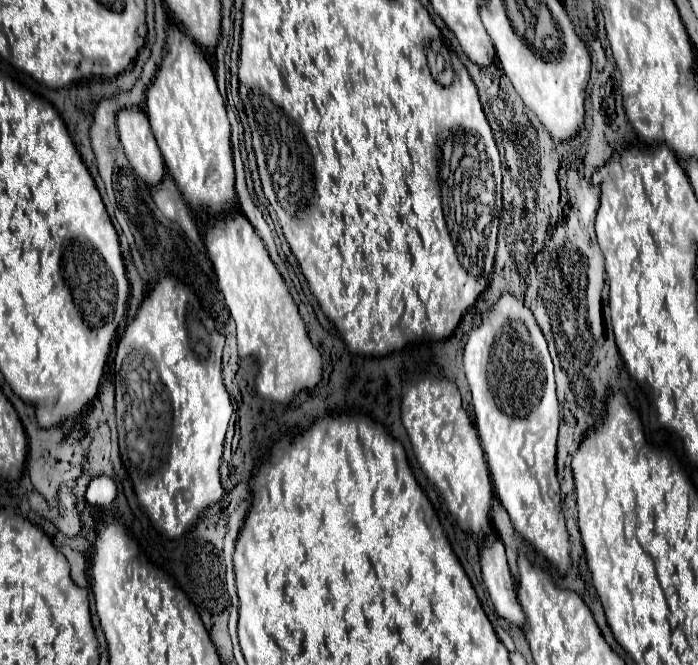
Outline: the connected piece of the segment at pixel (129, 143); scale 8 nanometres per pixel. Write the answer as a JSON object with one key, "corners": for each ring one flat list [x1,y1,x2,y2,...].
{"corners":[[138,107,122,109,118,113,118,135,134,173,148,187,158,187,164,179,164,159,146,113]]}

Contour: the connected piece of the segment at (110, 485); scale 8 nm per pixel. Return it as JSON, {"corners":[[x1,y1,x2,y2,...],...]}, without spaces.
{"corners":[[102,475,102,477,94,477,90,481,88,491,86,491,86,499,92,505,96,505,96,507,100,507,100,509,106,511,112,505,114,497,116,497,116,483,110,477]]}

